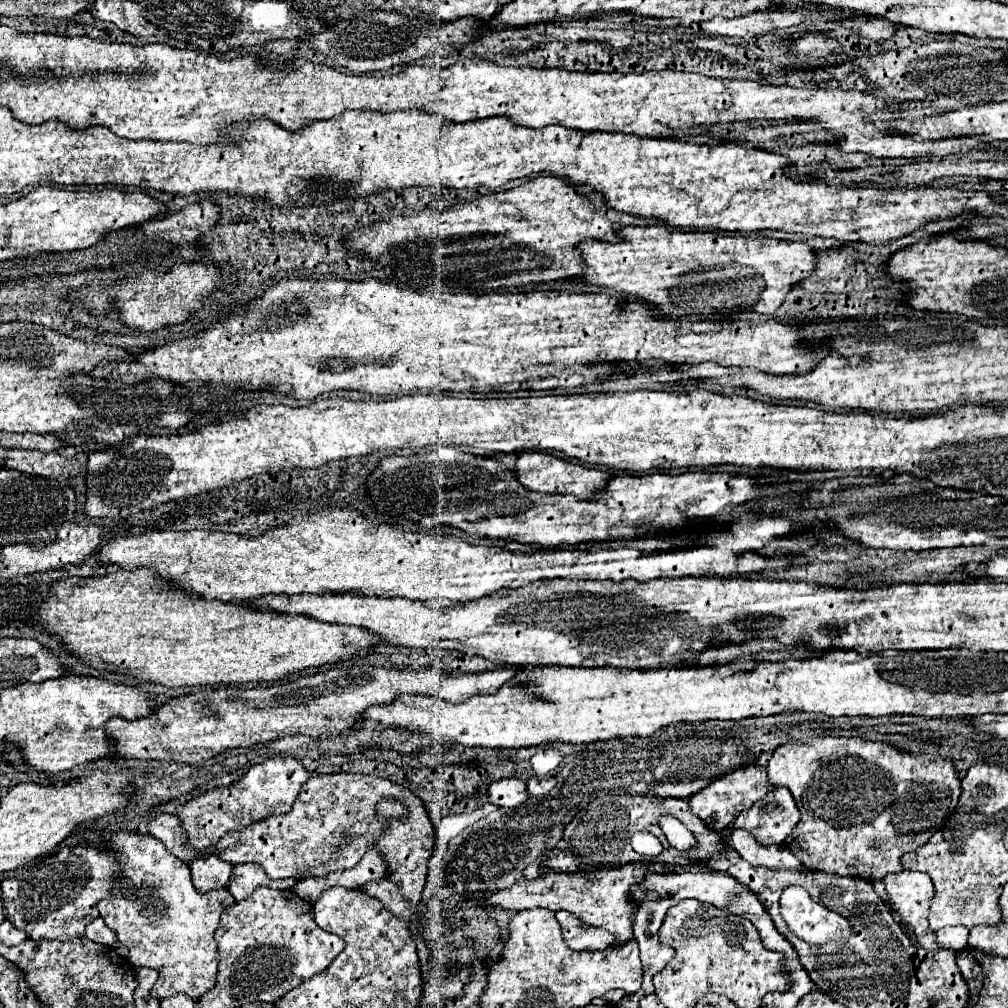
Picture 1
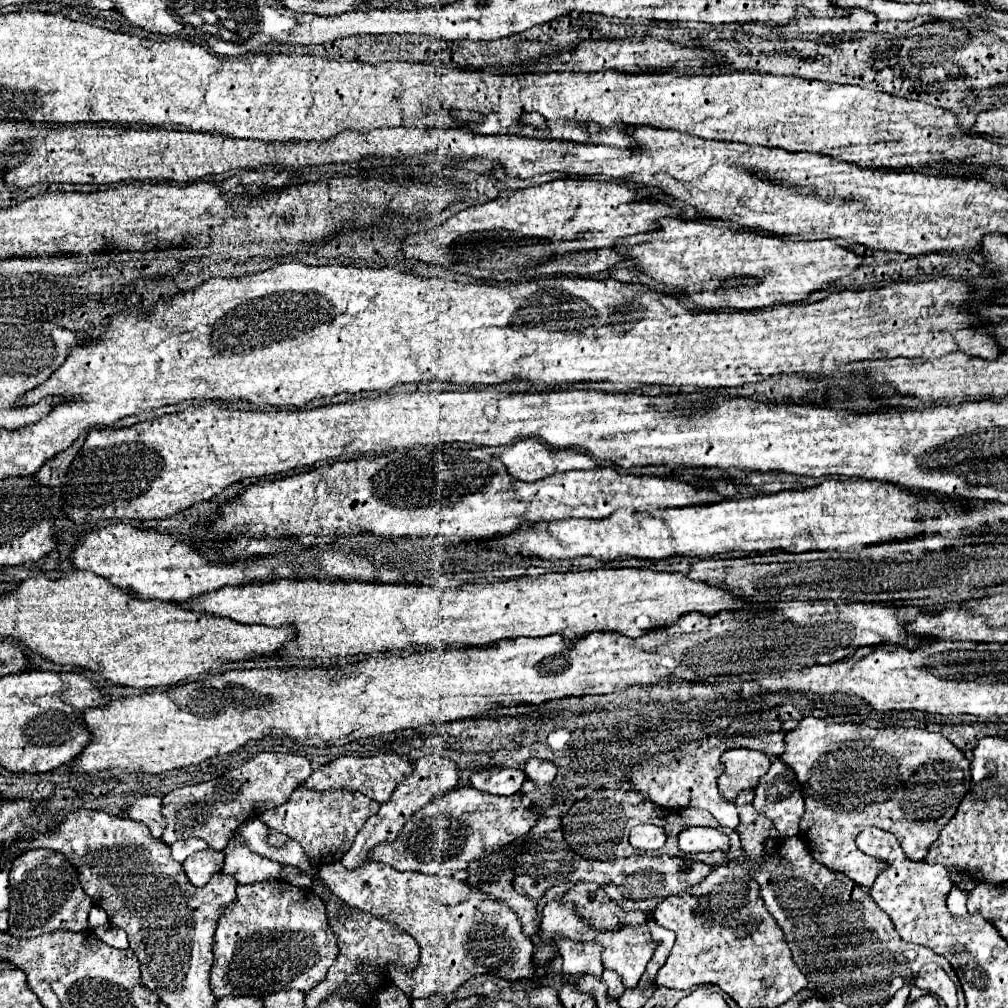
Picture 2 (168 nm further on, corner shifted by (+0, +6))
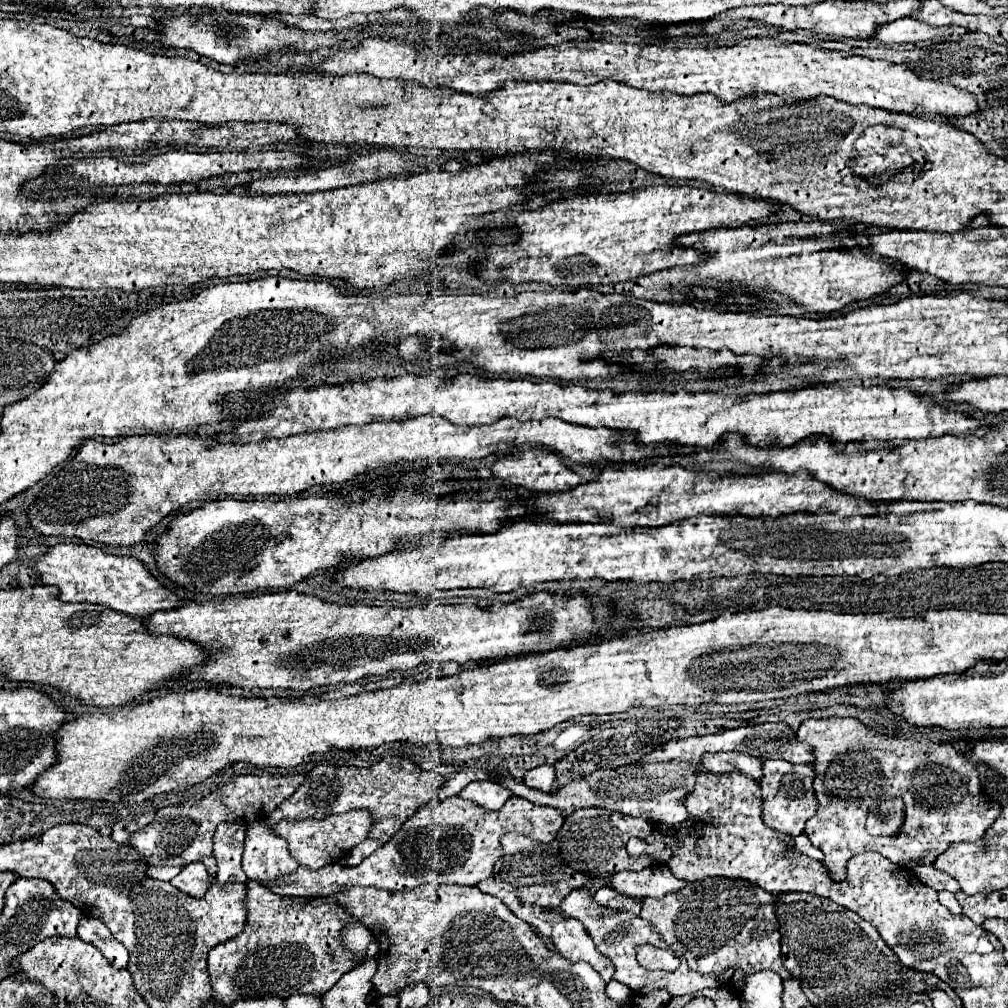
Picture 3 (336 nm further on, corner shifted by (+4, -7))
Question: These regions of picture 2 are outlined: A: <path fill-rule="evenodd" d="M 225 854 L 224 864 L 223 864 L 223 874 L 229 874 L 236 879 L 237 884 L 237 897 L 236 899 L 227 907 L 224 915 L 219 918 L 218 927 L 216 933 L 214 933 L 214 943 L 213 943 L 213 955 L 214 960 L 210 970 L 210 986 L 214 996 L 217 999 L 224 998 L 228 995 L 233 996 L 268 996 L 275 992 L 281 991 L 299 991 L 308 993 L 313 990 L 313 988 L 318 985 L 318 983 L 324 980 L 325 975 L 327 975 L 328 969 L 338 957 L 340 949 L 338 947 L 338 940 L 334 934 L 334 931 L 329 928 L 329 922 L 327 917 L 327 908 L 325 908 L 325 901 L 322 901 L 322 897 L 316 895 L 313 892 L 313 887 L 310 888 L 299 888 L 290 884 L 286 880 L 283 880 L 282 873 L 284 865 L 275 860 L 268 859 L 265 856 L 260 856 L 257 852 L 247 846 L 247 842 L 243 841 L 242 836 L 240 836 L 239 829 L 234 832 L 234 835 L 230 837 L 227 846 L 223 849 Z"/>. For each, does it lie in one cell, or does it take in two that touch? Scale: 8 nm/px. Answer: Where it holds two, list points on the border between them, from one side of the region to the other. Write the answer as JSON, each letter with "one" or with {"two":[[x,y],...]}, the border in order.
{"A":{"two":[[281,878],[268,878],[239,885]]}}

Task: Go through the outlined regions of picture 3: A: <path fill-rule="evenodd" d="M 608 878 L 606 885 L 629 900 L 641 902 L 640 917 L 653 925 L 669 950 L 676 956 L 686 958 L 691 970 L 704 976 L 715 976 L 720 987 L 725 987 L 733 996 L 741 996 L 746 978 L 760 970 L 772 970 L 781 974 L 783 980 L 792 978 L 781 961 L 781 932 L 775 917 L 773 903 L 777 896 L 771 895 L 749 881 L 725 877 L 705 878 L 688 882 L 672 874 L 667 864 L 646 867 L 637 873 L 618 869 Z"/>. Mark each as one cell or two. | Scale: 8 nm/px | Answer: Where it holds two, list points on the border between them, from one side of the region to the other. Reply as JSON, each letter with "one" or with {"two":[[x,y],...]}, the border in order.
{"A":{"two":[[690,884],[677,892],[669,892],[658,899],[647,897],[641,902]]}}

